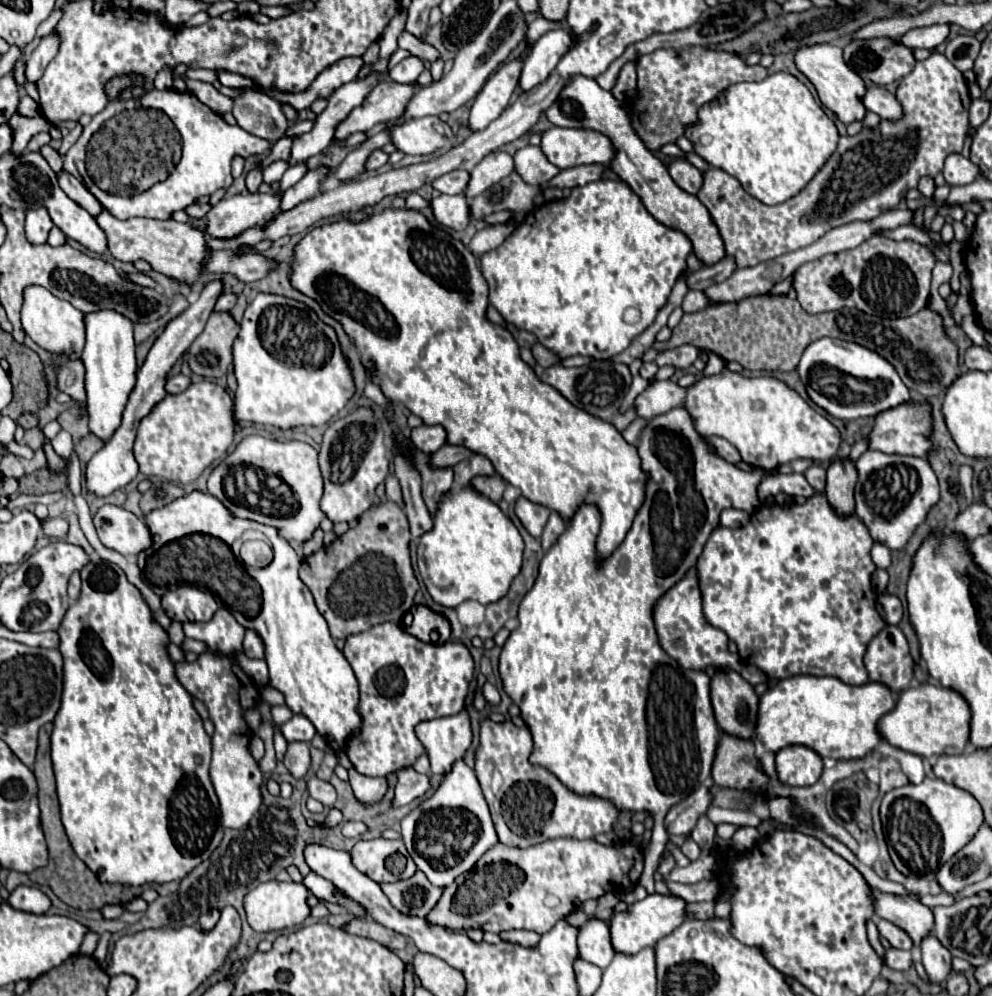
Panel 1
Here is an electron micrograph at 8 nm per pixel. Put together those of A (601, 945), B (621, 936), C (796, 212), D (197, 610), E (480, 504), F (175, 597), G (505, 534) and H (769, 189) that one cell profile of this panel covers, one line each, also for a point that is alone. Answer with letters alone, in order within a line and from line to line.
A
B
C
D F
E G
H

